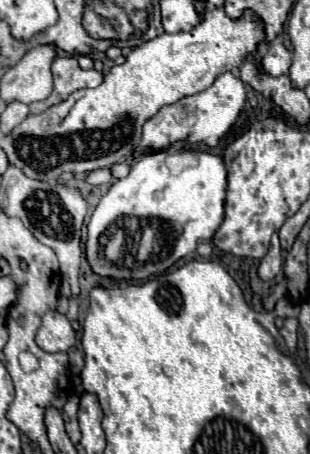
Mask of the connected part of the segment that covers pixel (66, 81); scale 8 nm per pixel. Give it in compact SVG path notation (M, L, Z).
M58 56L52 62L52 76L54 76L54 92L48 100L32 102L30 114L40 114L52 104L66 100L74 90L80 88L96 88L102 84L102 72L96 70L82 70L74 56Z

